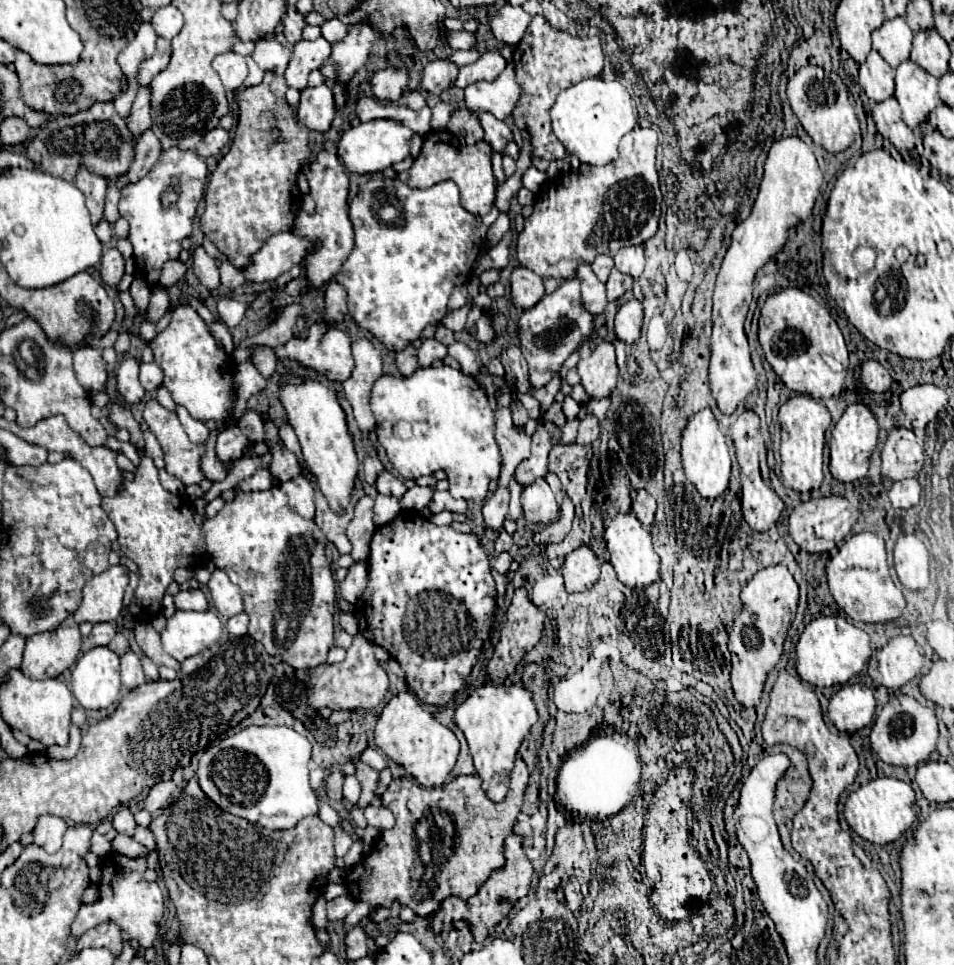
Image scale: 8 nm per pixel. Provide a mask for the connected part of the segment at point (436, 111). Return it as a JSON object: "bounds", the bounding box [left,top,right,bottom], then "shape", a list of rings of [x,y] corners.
{"bounds":[431,103,451,131],"shape":[[[437,103],[435,107],[433,107],[433,117],[431,117],[431,129],[433,131],[441,131],[441,129],[445,129],[445,125],[447,125],[447,121],[449,121],[449,115],[451,115],[451,107],[447,105],[447,103]]]}

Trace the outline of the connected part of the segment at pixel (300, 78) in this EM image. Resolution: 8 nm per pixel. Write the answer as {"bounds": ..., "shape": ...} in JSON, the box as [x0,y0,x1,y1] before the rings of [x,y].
{"bounds":[285,37,331,91],"shape":[[[319,37],[315,41],[299,41],[293,49],[293,57],[285,71],[285,81],[289,87],[303,91],[307,87],[307,75],[313,69],[319,69],[331,55],[331,45]]]}

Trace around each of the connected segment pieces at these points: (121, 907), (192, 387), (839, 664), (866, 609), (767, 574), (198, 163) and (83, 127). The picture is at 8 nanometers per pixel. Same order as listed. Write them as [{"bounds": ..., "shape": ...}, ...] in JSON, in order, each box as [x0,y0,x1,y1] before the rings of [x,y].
[{"bounds":[71,853,163,949],"shape":[[[107,853],[103,857],[103,879],[99,885],[101,897],[93,905],[81,905],[77,917],[71,925],[71,933],[75,937],[79,937],[87,929],[109,919],[109,921],[115,921],[123,929],[123,933],[127,933],[127,937],[135,939],[141,947],[145,947],[145,949],[151,947],[153,941],[157,939],[159,921],[163,917],[163,895],[155,881],[143,879],[145,869],[147,869],[145,859],[129,859],[119,853]]]},{"bounds":[151,307,235,423],"shape":[[[177,307],[173,311],[169,327],[151,341],[151,349],[155,355],[155,363],[159,363],[165,373],[163,385],[177,405],[183,405],[195,419],[201,421],[213,419],[221,423],[227,417],[235,393],[235,361],[215,343],[205,327],[205,321],[197,315],[193,307]]]},{"bounds":[795,617,869,687],"shape":[[[817,617],[803,629],[799,637],[795,647],[795,669],[803,681],[815,687],[831,687],[849,681],[865,667],[869,657],[869,635],[863,629],[855,627],[843,617]]]},{"bounds":[825,531,905,623],"shape":[[[863,531],[845,539],[845,543],[827,563],[825,573],[833,599],[853,621],[867,621],[867,623],[893,621],[901,615],[905,607],[903,593],[895,587],[889,573],[885,541],[877,533]]]},{"bounds":[729,563,799,707],"shape":[[[781,563],[769,565],[753,575],[751,581],[741,589],[743,611],[735,619],[729,631],[729,651],[731,651],[731,685],[735,699],[745,707],[759,705],[761,691],[767,679],[767,673],[775,667],[783,653],[783,641],[787,629],[793,621],[799,601],[799,587]]]},{"bounds":[119,147,207,287],"shape":[[[171,147],[163,151],[155,167],[135,185],[121,189],[119,213],[129,221],[129,241],[133,245],[137,271],[145,275],[149,285],[157,287],[161,267],[177,259],[181,253],[181,241],[191,237],[191,225],[197,205],[203,197],[203,187],[207,181],[207,165],[195,151],[183,151]]]},{"bounds":[25,103,135,181],"shape":[[[95,103],[89,111],[61,115],[47,121],[45,127],[41,127],[37,135],[25,143],[25,155],[37,165],[37,171],[57,175],[65,181],[73,181],[79,165],[85,165],[89,171],[103,177],[119,177],[129,169],[133,145],[135,139],[115,111],[113,103]]]}]

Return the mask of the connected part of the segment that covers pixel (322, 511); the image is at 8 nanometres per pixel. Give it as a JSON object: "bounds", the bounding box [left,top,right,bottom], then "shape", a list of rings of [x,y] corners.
{"bounds":[299,461,363,555],"shape":[[[299,461],[299,467],[301,467],[301,473],[313,483],[315,505],[317,505],[317,513],[315,513],[315,519],[313,519],[313,521],[315,521],[317,527],[325,533],[327,541],[331,541],[331,543],[337,547],[337,551],[339,551],[341,555],[343,555],[343,553],[349,553],[349,551],[351,551],[351,543],[349,543],[349,539],[345,537],[345,529],[347,529],[349,519],[351,519],[351,515],[353,515],[353,505],[359,501],[359,497],[363,495],[363,491],[361,491],[361,489],[355,489],[353,495],[351,495],[349,507],[347,507],[343,513],[337,515],[337,513],[333,513],[331,507],[327,505],[323,493],[321,493],[319,487],[317,487],[317,481],[315,481],[313,473],[309,471],[309,467],[305,465],[305,461]]]}

